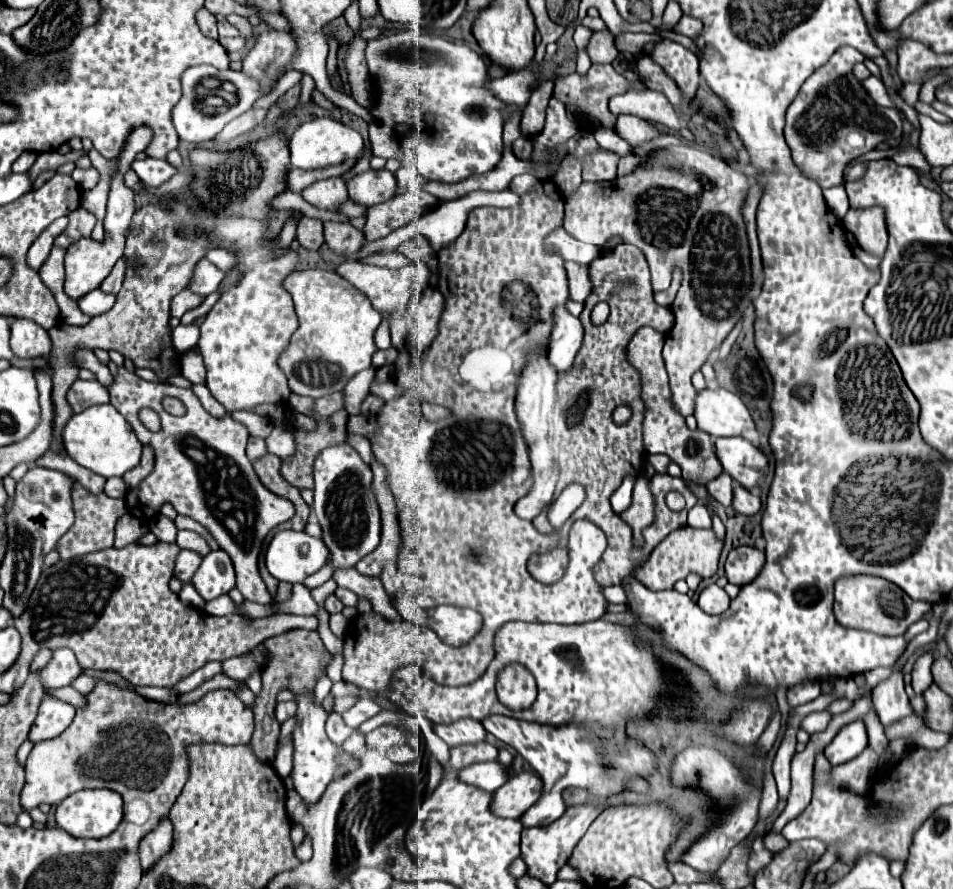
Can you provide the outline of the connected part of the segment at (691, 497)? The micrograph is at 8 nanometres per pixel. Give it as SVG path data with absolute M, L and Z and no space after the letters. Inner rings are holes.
M620 243L612 251L594 259L590 263L590 279L594 283L594 289L590 297L586 299L584 311L580 315L580 321L586 331L584 345L580 353L576 355L574 367L568 373L558 375L558 385L556 385L558 399L554 407L554 451L556 451L556 461L560 467L558 485L568 485L572 481L578 481L586 487L588 499L576 509L576 513L562 527L558 547L550 553L534 555L528 561L528 571L540 583L556 583L568 567L568 531L576 519L588 519L594 525L598 525L608 539L608 547L602 559L593 567L596 583L606 587L606 585L620 585L622 579L634 569L640 557L650 553L668 533L686 525L686 513L698 503L698 499L694 493L690 493L684 479L676 479L670 475L654 477L650 483L652 483L654 501L656 501L656 521L654 525L642 531L644 547L634 545L632 529L628 527L626 521L622 521L612 511L610 495L622 485L622 479L626 475L642 473L642 465L646 459L646 451L642 443L642 419L644 419L642 377L636 367L630 367L630 361L626 359L626 347L630 339L634 337L634 331L638 331L644 325L650 325L662 333L668 333L674 323L674 317L670 309L660 307L654 301L646 257L634 245ZM628 281L632 281L634 287L622 287L622 283L628 283ZM600 301L608 301L610 317L604 325L594 325L590 319L590 313L594 305ZM622 403L632 407L632 419L622 427L614 427L614 421L610 415L614 407ZM672 489L680 491L686 499L686 509L680 513L670 511L664 503L666 493Z

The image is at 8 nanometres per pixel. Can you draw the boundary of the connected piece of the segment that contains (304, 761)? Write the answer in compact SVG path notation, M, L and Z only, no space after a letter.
M314 693L296 695L295 701L298 703L298 709L297 723L292 733L294 751L290 777L292 777L294 789L300 793L300 797L308 803L316 803L338 769L337 757L333 757L333 751L339 751L339 748L326 735L325 723L328 714L322 705L314 703Z

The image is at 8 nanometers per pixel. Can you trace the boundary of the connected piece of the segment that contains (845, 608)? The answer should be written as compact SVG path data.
M870 575L840 577L836 581L834 597L836 597L834 615L840 625L862 629L862 631L872 631L878 635L904 635L904 631L912 623L920 621L930 609L930 603L914 601L890 581L880 579L880 577L870 577Z

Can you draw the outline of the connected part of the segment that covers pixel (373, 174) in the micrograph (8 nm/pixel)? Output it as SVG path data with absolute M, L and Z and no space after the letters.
M370 169L366 173L360 173L354 179L350 179L346 183L346 187L348 187L350 199L364 207L384 203L384 201L392 199L398 191L396 177L386 169L382 169L382 171Z

